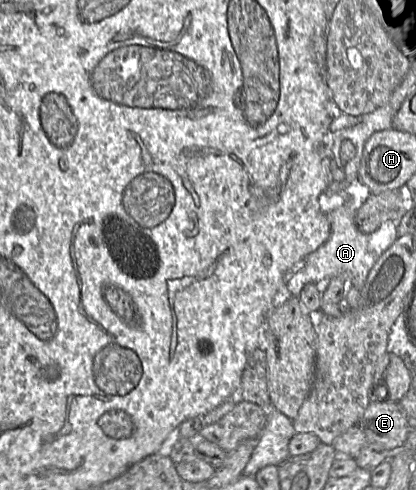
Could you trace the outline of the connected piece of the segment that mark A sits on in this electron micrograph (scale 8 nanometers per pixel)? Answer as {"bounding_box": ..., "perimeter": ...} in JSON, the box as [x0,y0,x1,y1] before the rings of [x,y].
{"bounding_box":[287,205,379,297],"perimeter":[[[344,205],[326,213],[330,223],[328,239],[314,252],[303,260],[287,274],[287,287],[294,297],[299,297],[302,288],[308,283],[316,283],[324,277],[348,277],[357,290],[361,291],[368,274],[379,257],[375,257],[368,250],[368,235],[362,233],[356,226],[355,211],[351,206]]]}

